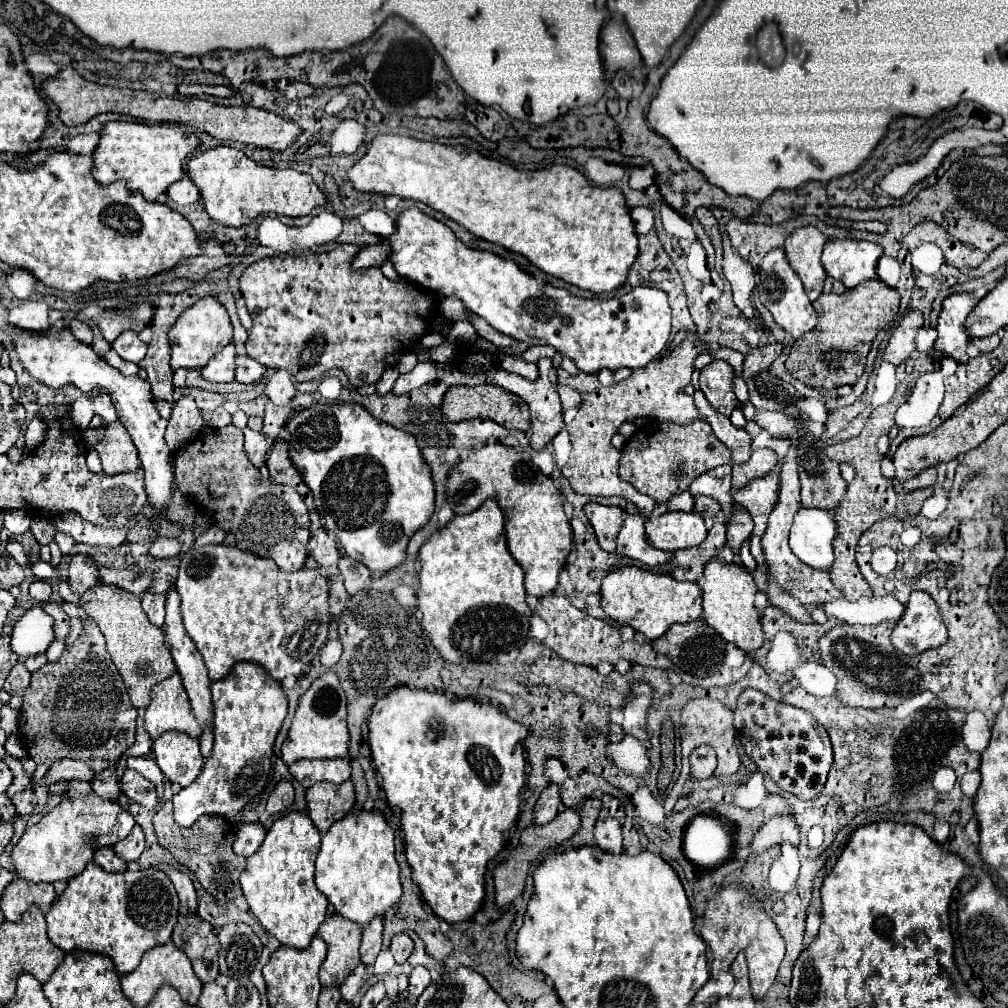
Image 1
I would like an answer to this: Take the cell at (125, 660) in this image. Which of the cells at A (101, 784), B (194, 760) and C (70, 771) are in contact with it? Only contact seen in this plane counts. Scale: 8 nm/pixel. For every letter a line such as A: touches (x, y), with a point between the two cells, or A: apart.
A: apart
B: apart
C: apart

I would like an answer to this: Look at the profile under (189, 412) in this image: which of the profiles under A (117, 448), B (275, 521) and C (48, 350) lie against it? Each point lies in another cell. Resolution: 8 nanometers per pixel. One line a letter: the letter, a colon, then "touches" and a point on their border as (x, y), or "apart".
A: apart
B: touches (187, 443)
C: touches (164, 438)

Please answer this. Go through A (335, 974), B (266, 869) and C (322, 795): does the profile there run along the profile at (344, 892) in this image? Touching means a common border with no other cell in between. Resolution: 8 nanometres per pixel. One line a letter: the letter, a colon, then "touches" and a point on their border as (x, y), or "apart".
A: touches (349, 919)
B: touches (314, 872)
C: touches (335, 823)

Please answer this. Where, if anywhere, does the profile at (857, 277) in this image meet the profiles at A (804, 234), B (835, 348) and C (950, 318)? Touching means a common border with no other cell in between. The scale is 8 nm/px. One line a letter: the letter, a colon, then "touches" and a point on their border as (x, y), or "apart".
A: touches (821, 261)
B: touches (861, 282)
C: apart

